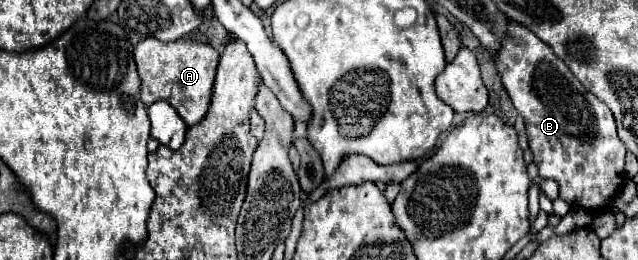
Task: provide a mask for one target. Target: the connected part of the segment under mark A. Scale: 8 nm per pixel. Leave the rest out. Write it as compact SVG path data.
M146 38L136 44L134 58L136 58L138 74L142 78L140 98L146 106L158 100L166 100L176 108L176 112L184 118L188 126L194 126L200 120L204 120L210 108L212 86L220 60L220 52L216 48L204 42L196 42L192 38L180 38L168 44L154 38Z

